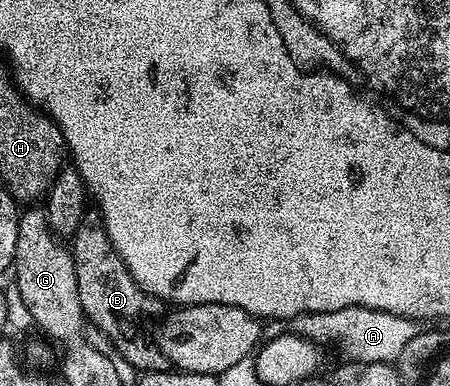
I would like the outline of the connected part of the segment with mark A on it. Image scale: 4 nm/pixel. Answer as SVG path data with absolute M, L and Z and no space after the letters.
M362 306L339 308L335 312L311 312L288 319L287 330L300 338L310 338L312 342L342 342L349 349L348 357L355 362L396 363L399 352L419 333L419 326L414 319L379 312Z

